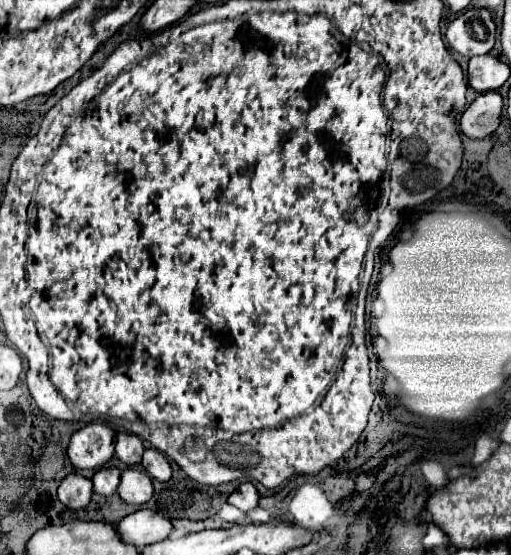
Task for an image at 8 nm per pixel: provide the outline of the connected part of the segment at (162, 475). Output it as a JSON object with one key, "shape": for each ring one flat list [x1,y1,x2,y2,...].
{"shape":[[145,450,141,466,145,468,145,472,151,478,157,478,159,482,167,482,171,478,171,474,173,474,171,464,167,462,167,458,159,450]]}

